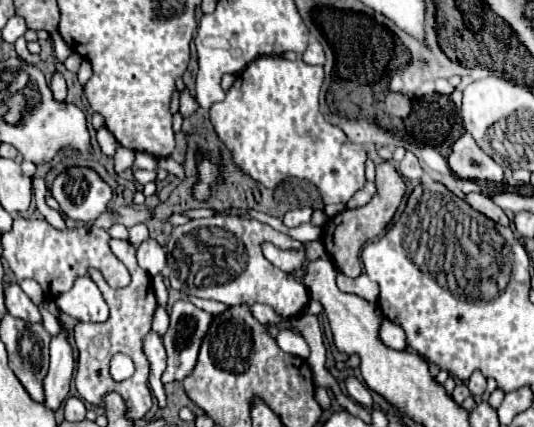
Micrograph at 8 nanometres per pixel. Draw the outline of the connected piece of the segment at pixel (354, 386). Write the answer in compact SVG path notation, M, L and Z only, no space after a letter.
M349 378L349 380L345 382L345 388L347 388L347 394L349 394L357 404L361 404L361 406L365 406L365 408L371 408L371 406L373 406L373 398L371 398L369 390L367 390L365 384L361 384L357 378Z

